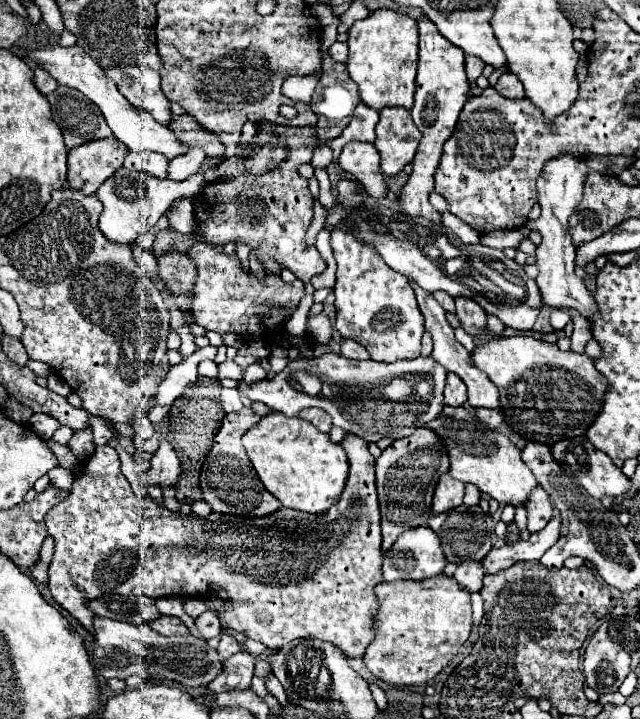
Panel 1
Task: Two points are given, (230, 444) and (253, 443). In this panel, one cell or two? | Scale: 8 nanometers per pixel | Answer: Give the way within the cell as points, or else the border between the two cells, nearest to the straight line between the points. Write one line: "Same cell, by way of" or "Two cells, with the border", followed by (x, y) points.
Two cells, with the border (243, 444), (242, 437), (246, 434), (246, 431), (249, 431), (254, 425), (257, 425), (261, 421), (261, 416)

